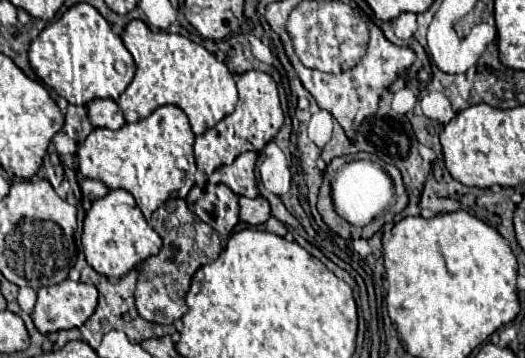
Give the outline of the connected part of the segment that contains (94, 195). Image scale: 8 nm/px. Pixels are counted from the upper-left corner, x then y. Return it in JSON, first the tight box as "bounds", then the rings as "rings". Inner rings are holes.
{"bounds":[80,178,108,200],"rings":[[[86,178],[80,188],[82,188],[82,194],[84,194],[88,200],[98,200],[98,198],[102,198],[102,196],[108,194],[108,186],[106,186],[104,182],[100,182],[100,180],[90,180],[90,178]]]}

